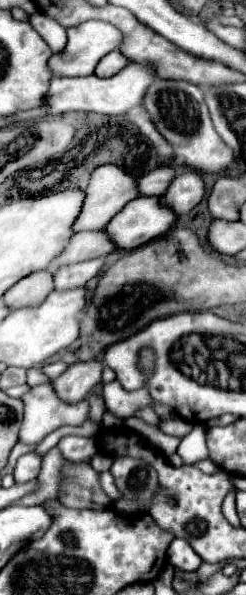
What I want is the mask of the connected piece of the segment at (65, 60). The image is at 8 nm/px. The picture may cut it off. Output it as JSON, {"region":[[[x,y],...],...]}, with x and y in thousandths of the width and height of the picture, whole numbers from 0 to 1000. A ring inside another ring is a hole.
{"region":[[[346,35],[321,45],[289,45],[272,52],[272,76],[248,89],[207,92],[199,99],[199,116],[215,126],[232,129],[329,129],[329,126],[370,126],[378,116],[394,113],[394,106],[411,103],[419,92],[435,92],[443,86],[484,79],[484,52],[451,42],[451,39],[419,39],[419,35]]]}

